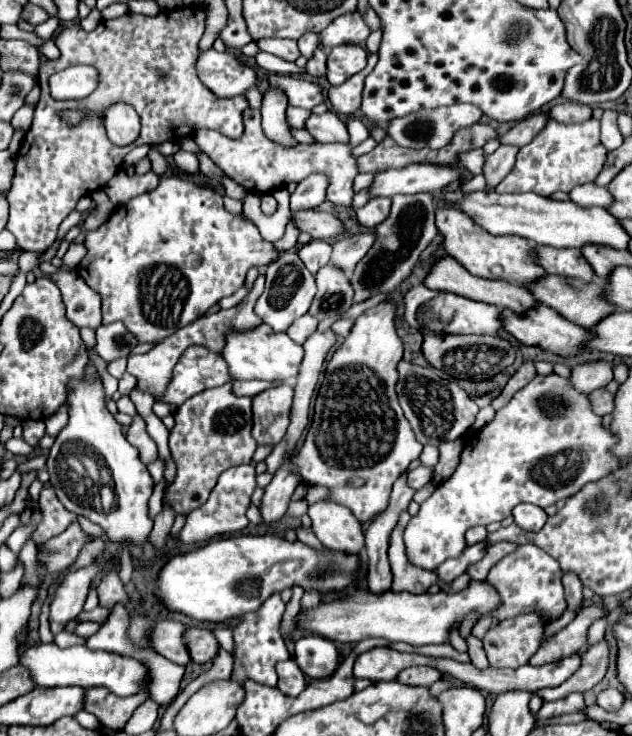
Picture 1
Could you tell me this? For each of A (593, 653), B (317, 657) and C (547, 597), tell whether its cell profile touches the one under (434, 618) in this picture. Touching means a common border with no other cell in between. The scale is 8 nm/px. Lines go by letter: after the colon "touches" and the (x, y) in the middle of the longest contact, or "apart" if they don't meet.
A: apart
B: touches (321, 635)
C: touches (497, 596)

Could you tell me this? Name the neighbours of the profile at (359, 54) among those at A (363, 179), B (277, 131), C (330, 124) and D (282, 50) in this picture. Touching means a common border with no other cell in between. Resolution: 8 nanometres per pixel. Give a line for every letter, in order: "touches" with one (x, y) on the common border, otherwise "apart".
A: apart
B: apart
C: apart
D: apart

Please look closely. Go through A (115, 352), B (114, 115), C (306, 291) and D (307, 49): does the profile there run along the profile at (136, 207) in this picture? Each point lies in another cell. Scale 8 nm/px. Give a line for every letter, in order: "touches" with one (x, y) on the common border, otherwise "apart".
A: touches (125, 326)
B: apart
C: touches (273, 261)
D: apart

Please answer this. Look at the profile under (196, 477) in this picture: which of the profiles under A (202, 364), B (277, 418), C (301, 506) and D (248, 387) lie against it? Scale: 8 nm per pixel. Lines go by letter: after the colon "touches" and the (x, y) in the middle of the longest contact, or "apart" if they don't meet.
A: touches (203, 391)
B: touches (252, 422)
C: apart
D: touches (237, 393)

